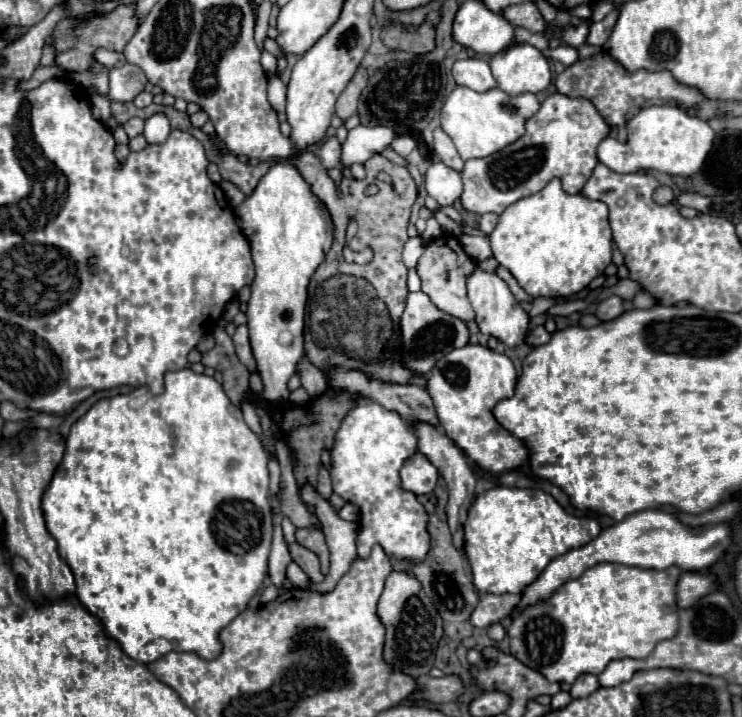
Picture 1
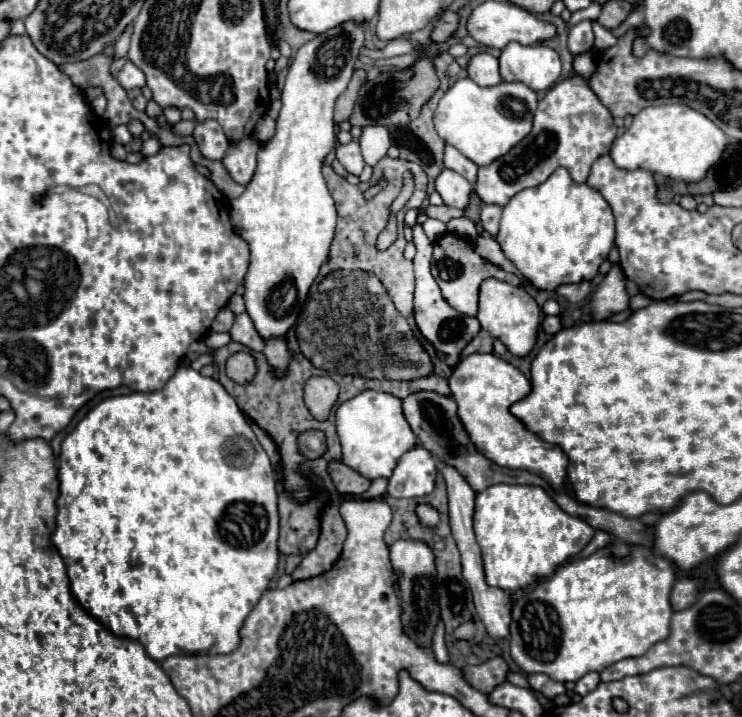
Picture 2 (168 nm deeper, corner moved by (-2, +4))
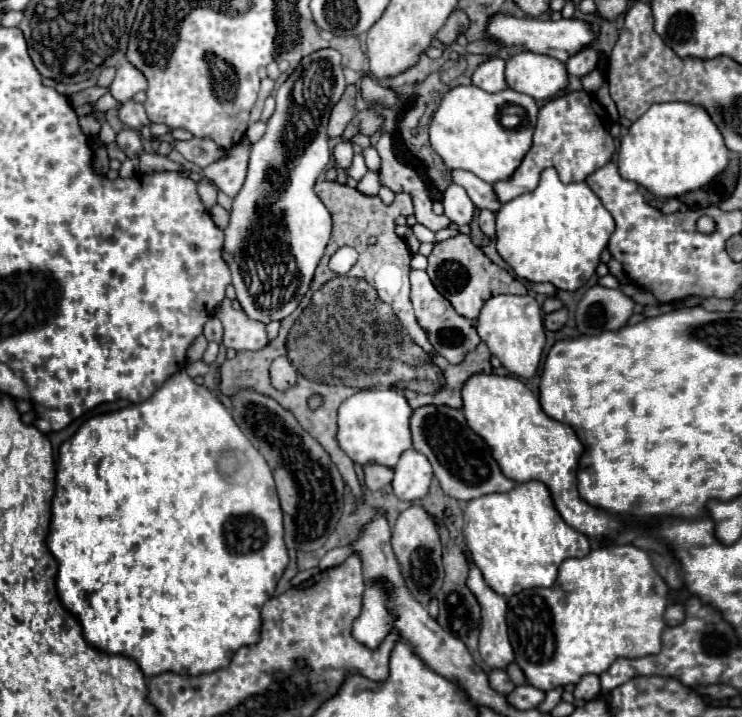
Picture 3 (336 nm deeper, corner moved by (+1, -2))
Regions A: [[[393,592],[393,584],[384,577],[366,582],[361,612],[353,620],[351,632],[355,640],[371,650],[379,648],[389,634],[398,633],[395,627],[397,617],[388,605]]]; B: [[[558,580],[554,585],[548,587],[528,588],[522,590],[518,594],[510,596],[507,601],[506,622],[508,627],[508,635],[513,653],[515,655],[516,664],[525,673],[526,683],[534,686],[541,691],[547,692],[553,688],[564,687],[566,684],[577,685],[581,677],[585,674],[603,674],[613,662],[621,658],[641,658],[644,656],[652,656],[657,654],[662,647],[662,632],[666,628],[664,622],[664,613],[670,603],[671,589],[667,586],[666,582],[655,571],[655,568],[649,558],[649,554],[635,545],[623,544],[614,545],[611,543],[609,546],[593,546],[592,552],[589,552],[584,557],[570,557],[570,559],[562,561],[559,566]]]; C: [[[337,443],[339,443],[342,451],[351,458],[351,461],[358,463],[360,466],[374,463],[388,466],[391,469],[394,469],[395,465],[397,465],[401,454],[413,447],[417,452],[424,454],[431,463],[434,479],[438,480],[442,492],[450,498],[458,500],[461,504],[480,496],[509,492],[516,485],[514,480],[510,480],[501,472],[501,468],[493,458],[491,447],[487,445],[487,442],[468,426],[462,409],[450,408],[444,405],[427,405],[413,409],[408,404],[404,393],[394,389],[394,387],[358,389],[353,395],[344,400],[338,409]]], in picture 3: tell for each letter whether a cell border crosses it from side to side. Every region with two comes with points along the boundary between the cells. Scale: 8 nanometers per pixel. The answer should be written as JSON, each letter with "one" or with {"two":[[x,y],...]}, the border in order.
{"A":"one","B":"one","C":{"two":[[414,409],[409,420],[412,446]]}}

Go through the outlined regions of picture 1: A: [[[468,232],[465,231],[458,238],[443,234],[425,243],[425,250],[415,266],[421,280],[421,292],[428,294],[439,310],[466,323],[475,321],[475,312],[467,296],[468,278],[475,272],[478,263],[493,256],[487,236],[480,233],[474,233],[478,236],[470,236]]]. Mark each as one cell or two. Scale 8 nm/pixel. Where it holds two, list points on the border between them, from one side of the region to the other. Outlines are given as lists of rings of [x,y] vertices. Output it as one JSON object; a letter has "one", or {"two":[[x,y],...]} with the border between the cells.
{"A":{"two":[[458,238],[463,249],[477,263]]}}

